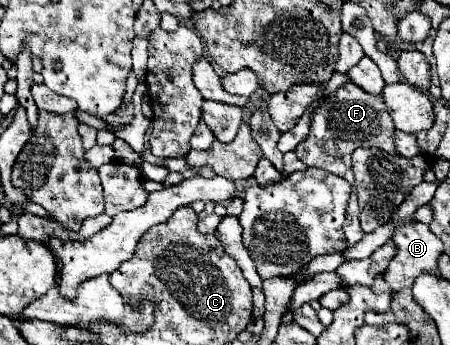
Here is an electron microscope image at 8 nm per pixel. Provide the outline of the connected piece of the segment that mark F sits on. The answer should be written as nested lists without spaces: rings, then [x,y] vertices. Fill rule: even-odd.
[[[347,82],[335,92],[335,96],[327,98],[315,110],[315,114],[311,116],[311,134],[309,134],[309,138],[295,148],[297,158],[301,162],[305,162],[307,166],[323,168],[323,170],[351,182],[353,190],[351,190],[351,198],[349,198],[349,204],[347,204],[347,220],[345,220],[345,226],[343,226],[349,246],[357,244],[363,238],[363,230],[359,226],[359,206],[357,206],[355,178],[353,178],[353,170],[349,168],[351,154],[357,148],[379,148],[379,150],[385,150],[387,154],[395,156],[397,152],[395,152],[393,134],[395,134],[395,126],[393,126],[393,120],[391,120],[391,116],[387,112],[387,106],[385,106],[383,98],[367,94],[365,90],[355,86],[353,82]]]

